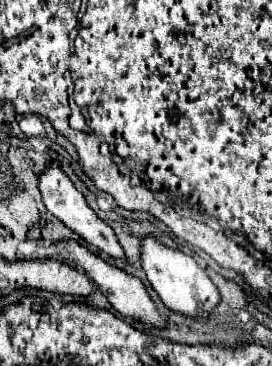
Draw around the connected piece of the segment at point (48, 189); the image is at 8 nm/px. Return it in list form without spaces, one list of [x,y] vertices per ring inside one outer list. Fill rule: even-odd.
[[[52,160],[50,164],[44,166],[44,170],[38,174],[38,182],[40,182],[40,194],[42,194],[42,202],[46,206],[46,210],[50,214],[54,214],[62,224],[66,224],[74,234],[78,234],[80,238],[84,238],[88,244],[96,246],[98,250],[114,256],[114,258],[122,258],[124,252],[114,236],[114,230],[110,226],[106,226],[96,214],[94,210],[86,204],[84,196],[76,190],[76,186],[72,184],[72,180],[62,172],[60,168],[60,162],[58,160]]]

